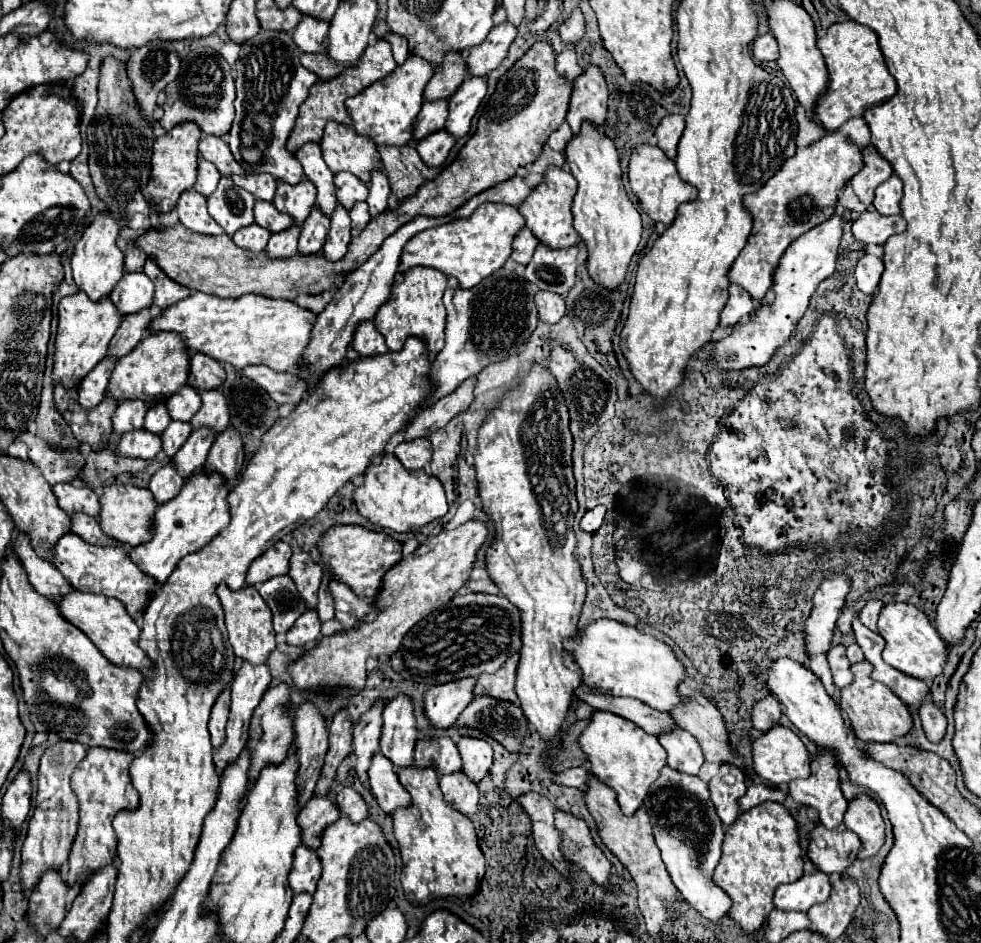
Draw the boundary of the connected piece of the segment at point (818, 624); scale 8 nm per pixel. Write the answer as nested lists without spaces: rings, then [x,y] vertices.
[[[830,576],[830,578],[826,578],[822,584],[820,584],[820,588],[816,590],[816,594],[814,594],[814,608],[812,608],[812,614],[810,614],[810,618],[806,620],[806,648],[808,648],[808,654],[810,654],[810,662],[808,662],[808,666],[810,666],[810,670],[822,680],[822,684],[824,684],[824,688],[826,688],[826,692],[830,694],[830,696],[834,696],[834,682],[832,682],[832,674],[830,674],[830,666],[828,666],[828,662],[826,662],[826,652],[828,652],[828,648],[830,648],[830,642],[832,642],[832,632],[834,632],[834,628],[836,628],[836,620],[838,620],[838,616],[840,616],[840,610],[842,610],[842,606],[844,606],[844,596],[848,594],[848,590],[850,590],[850,580],[848,580],[848,576]]]

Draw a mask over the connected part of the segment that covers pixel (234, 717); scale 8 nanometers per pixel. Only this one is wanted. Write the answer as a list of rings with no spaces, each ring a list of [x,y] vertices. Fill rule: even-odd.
[[[244,662],[242,668],[234,674],[234,680],[232,680],[232,706],[230,706],[228,726],[226,726],[226,744],[224,744],[220,750],[214,750],[214,764],[216,764],[216,768],[220,768],[220,770],[226,768],[232,760],[238,758],[238,754],[240,754],[242,748],[246,746],[252,712],[254,712],[254,708],[258,706],[260,698],[264,696],[266,688],[270,686],[270,682],[272,682],[272,674],[270,674],[268,664],[254,666],[254,664],[250,664],[250,662]]]

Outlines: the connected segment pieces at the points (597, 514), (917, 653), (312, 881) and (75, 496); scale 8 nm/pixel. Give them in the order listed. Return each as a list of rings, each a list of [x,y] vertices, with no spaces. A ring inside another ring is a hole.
[[[596,506],[596,508],[588,510],[588,512],[584,514],[584,518],[580,520],[580,528],[582,528],[584,532],[590,532],[590,534],[596,532],[596,530],[602,526],[604,514],[606,514],[606,508],[604,508],[604,506]]]
[[[886,604],[882,608],[880,620],[878,620],[878,632],[886,640],[886,648],[882,652],[882,658],[894,666],[896,670],[918,678],[928,680],[938,674],[942,674],[948,658],[948,644],[940,638],[938,630],[932,626],[930,618],[912,604]]]
[[[300,844],[294,852],[294,866],[288,874],[290,888],[294,892],[314,894],[316,884],[320,880],[320,874],[322,874],[322,866],[320,866],[318,854],[314,850],[308,850],[308,846]]]
[[[54,484],[52,486],[56,498],[58,498],[58,506],[66,512],[66,514],[88,514],[92,518],[100,516],[100,500],[94,494],[94,490],[90,488],[82,488],[82,486],[72,486],[72,484]]]

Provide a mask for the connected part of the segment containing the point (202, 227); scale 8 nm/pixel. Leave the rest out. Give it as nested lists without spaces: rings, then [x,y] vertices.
[[[196,190],[184,192],[180,196],[178,204],[176,204],[176,210],[178,210],[178,216],[180,216],[180,224],[184,224],[192,232],[212,234],[212,236],[218,236],[218,234],[224,232],[214,222],[214,218],[208,214],[206,198],[202,194],[198,194]]]

